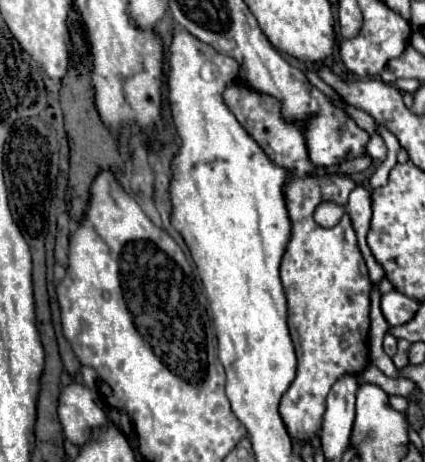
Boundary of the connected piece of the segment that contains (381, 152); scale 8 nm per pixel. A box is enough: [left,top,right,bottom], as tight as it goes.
[367,135,387,163]

